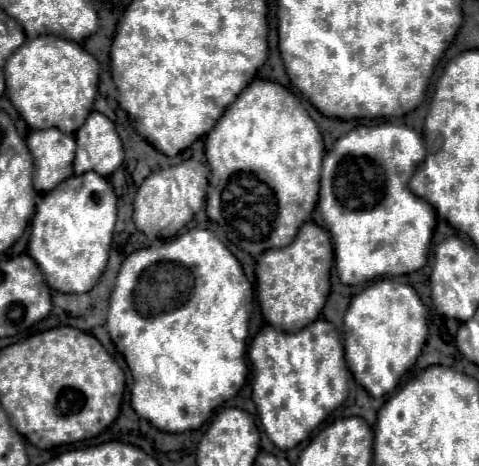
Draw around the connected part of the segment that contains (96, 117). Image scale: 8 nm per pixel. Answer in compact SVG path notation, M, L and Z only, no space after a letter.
M98 111L90 113L88 121L76 131L76 144L73 162L73 171L76 175L96 171L102 177L110 177L122 165L122 141L116 135L114 123Z

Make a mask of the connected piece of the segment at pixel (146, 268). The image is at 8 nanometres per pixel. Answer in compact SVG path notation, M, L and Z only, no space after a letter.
M190 229L160 247L146 247L128 255L110 295L106 327L118 351L122 343L122 355L134 379L134 411L166 433L200 429L215 409L232 399L246 381L248 311L252 309L254 291L240 261L208 229Z

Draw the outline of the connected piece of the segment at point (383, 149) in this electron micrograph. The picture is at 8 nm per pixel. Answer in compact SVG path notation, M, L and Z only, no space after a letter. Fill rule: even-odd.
M392 123L360 125L340 137L326 153L322 165L318 211L332 235L336 271L342 283L360 285L380 275L408 275L428 263L428 249L432 231L436 227L436 211L428 201L416 197L408 187L410 177L424 163L424 159L424 137L412 127ZM346 155L368 157L384 171L384 181L380 181L380 187L376 187L372 193L374 199L360 209L346 209L334 193L334 175L342 157Z

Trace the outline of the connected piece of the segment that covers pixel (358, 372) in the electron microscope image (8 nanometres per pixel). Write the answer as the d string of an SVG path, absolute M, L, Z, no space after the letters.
M390 279L376 281L358 293L343 320L346 363L354 379L372 395L384 397L400 384L402 375L416 363L428 339L426 307L414 287Z

